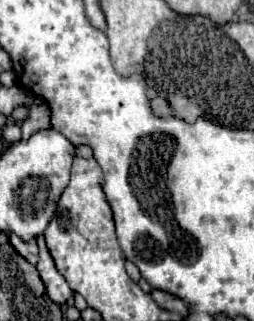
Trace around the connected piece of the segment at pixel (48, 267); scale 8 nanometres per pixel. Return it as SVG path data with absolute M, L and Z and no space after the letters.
M38 236L36 240L38 240L38 248L40 248L40 258L38 258L36 268L40 272L40 278L42 278L44 286L46 286L46 292L48 292L48 296L50 296L52 302L66 304L72 298L74 292L70 290L70 286L64 280L64 276L56 270L54 260L52 260L46 244L44 244L44 236Z

